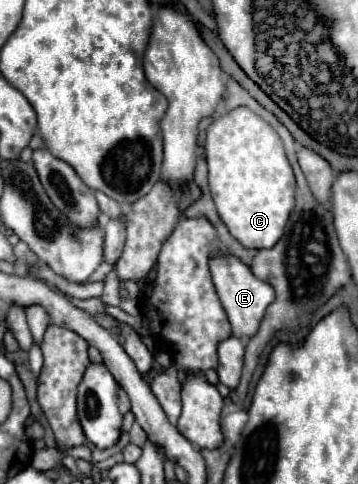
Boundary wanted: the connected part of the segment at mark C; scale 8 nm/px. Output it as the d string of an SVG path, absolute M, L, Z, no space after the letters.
M238 106L216 118L206 132L208 184L220 220L244 248L272 248L294 208L296 178L276 130L252 110Z

